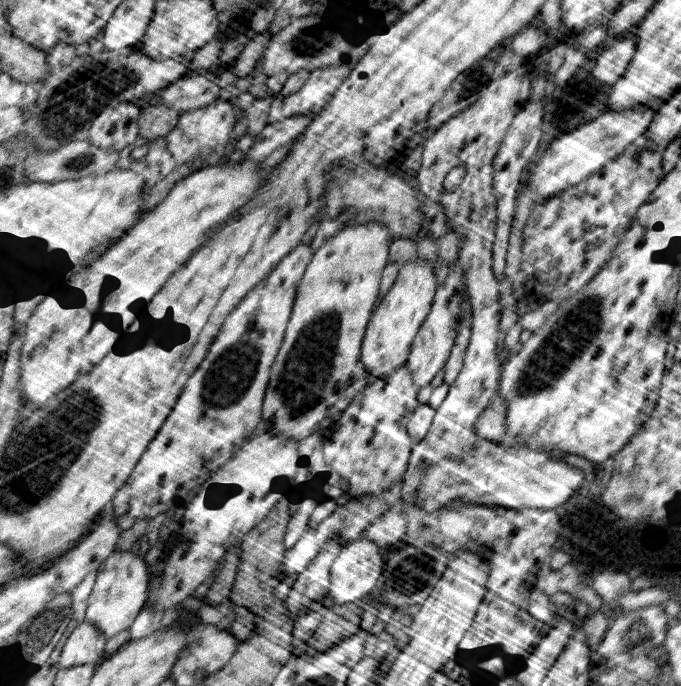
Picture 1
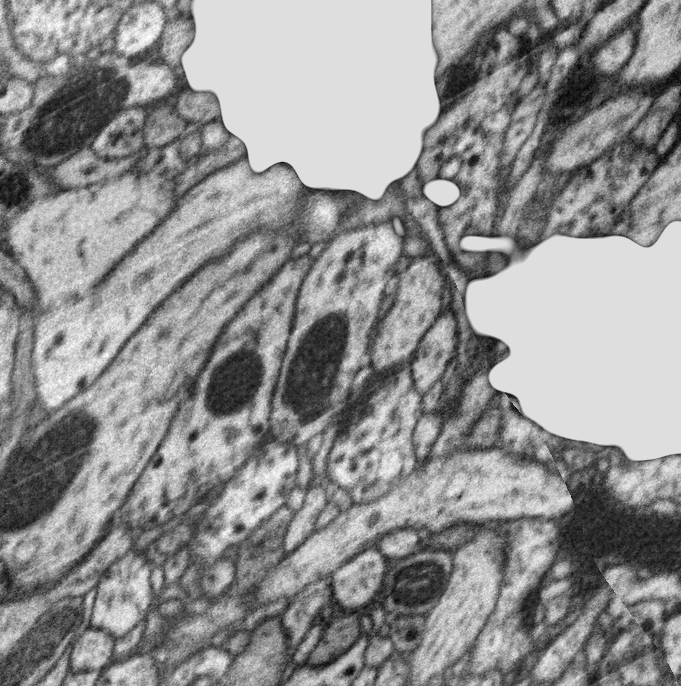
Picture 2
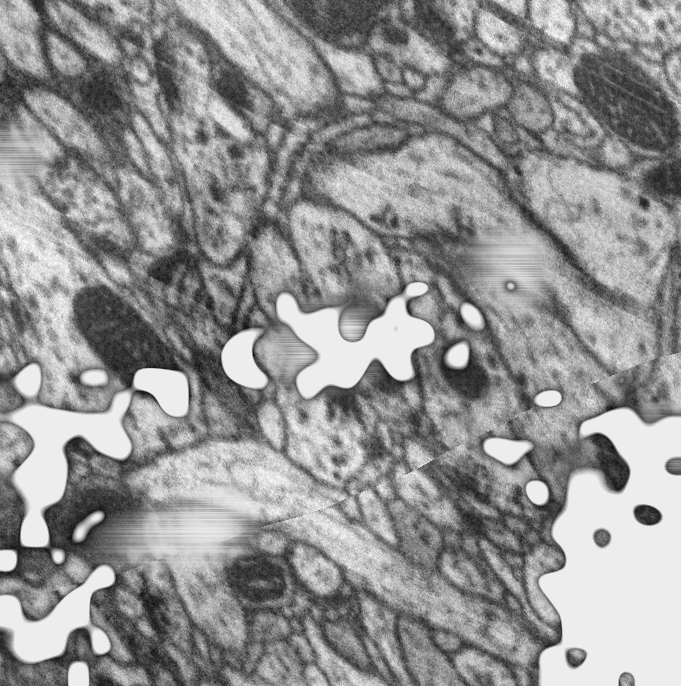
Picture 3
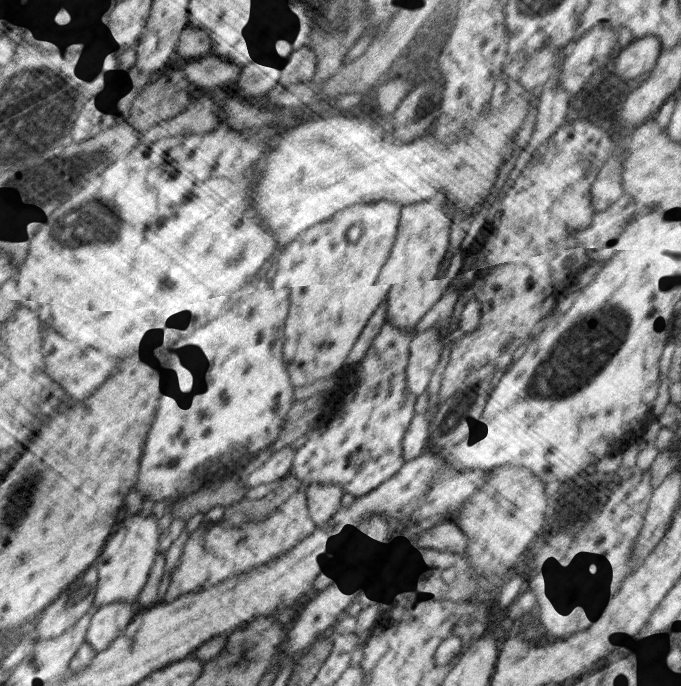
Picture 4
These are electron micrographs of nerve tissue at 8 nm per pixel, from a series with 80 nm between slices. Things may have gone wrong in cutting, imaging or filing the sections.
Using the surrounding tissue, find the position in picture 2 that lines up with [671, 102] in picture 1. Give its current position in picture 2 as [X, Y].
[666, 93]

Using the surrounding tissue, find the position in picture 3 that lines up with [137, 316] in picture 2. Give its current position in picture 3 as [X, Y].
[558, 303]

